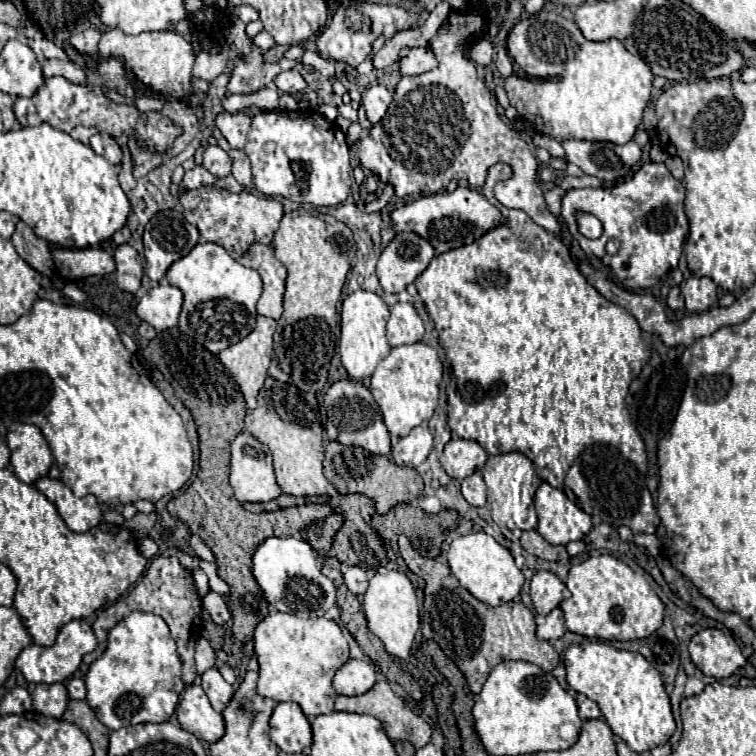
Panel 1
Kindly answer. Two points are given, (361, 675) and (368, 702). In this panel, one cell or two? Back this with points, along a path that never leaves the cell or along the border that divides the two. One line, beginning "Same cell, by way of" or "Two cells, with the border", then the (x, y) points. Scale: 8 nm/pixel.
Two cells, with the border (338, 696), (352, 697), (363, 695), (363, 693), (367, 693), (375, 685), (380, 677)

